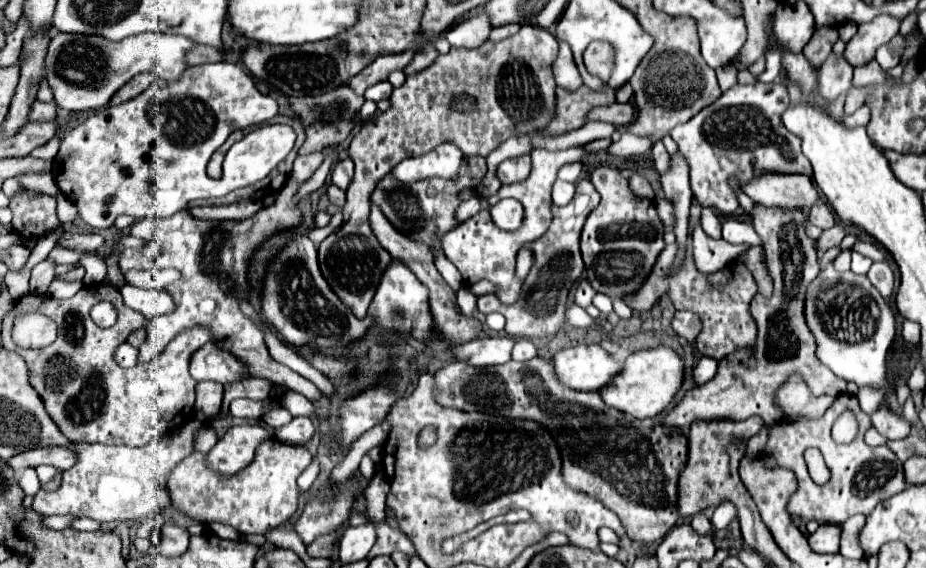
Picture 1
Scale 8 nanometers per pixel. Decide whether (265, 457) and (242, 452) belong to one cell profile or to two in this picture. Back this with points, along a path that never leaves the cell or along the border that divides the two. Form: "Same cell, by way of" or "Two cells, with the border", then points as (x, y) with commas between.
Two cells, with the border (207, 453), (207, 462), (209, 467), (214, 469), (214, 472), (221, 475), (234, 475), (254, 461), (260, 444), (271, 440), (273, 437)

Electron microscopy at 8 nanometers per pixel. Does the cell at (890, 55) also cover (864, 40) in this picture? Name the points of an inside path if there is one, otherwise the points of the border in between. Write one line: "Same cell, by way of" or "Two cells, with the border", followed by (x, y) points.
Two cells, with the border (875, 57), (876, 50), (880, 46), (887, 44), (889, 41), (892, 41), (897, 35), (899, 35)

